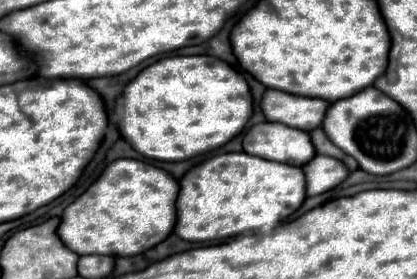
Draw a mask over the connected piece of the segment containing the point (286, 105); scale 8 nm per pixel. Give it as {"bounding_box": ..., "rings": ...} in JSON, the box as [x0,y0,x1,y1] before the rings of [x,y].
{"bounding_box":[261,90,331,132],"rings":[[[267,90],[261,102],[261,108],[269,122],[281,122],[307,132],[323,124],[327,106],[331,106],[331,102],[323,102],[321,98],[285,94],[281,90]]]}

